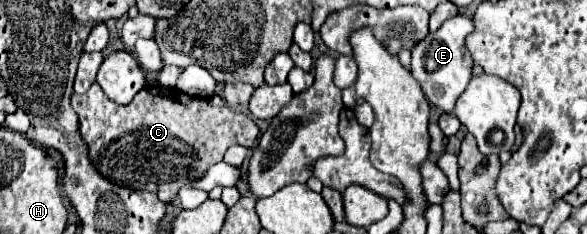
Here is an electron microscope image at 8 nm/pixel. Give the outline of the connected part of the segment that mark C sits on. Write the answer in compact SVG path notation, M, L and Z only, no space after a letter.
M98 84L86 94L72 96L72 108L80 118L80 134L88 144L94 168L110 182L132 190L156 192L170 204L182 186L192 186L210 166L222 160L232 144L256 144L258 126L240 110L224 104L222 96L198 98L176 88L144 88L126 106L112 102Z

